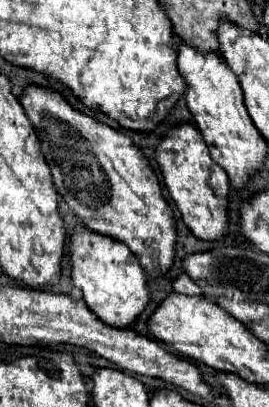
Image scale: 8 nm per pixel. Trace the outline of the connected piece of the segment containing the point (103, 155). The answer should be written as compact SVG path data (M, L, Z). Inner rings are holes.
M26 87L20 105L36 129L58 193L84 227L128 245L148 275L168 273L176 257L174 213L160 193L154 169L132 139L76 111L60 93L44 87Z

